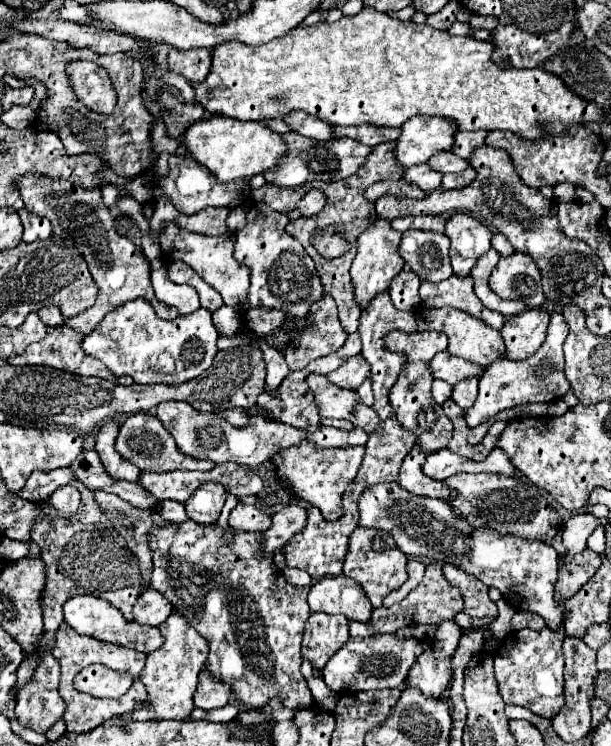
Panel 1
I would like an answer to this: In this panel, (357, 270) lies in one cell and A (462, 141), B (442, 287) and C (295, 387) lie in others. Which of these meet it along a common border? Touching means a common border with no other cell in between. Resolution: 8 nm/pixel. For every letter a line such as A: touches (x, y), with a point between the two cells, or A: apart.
A: apart
B: apart
C: apart

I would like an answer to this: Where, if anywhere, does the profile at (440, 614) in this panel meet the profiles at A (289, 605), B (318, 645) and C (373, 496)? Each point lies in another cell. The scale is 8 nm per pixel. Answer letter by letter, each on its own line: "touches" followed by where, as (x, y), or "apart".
A: apart
B: touches (349, 629)
C: touches (435, 562)

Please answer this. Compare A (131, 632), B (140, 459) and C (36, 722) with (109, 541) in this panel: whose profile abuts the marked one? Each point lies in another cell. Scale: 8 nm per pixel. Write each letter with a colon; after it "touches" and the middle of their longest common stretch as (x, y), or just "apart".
A: touches (98, 597)
B: apart
C: touches (32, 674)

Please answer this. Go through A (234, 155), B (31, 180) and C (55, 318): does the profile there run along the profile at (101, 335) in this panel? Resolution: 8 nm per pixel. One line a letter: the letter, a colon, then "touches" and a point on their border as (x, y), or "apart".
A: apart
B: touches (132, 300)
C: apart

